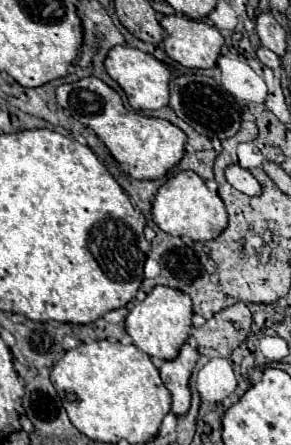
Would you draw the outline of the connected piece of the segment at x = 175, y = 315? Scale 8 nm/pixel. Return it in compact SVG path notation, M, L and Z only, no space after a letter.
M154 287L144 301L138 301L126 317L126 333L132 337L134 345L158 359L176 359L180 347L186 343L192 331L192 299L170 287Z

